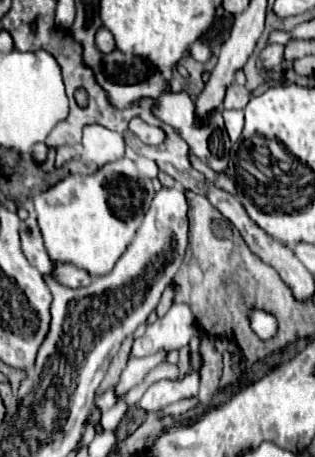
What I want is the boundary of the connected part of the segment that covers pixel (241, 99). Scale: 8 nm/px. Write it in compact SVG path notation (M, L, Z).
M233 83L233 85L227 89L223 107L225 107L225 109L243 109L243 107L249 103L249 99L251 99L251 93L249 93L243 85Z

